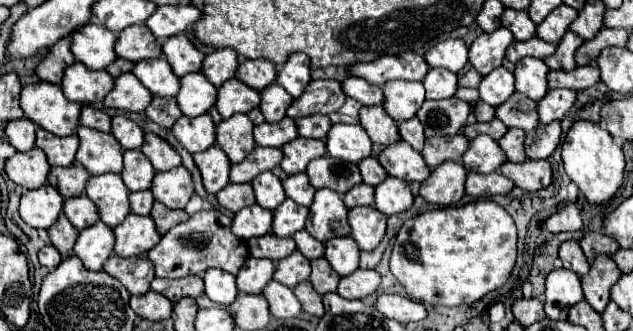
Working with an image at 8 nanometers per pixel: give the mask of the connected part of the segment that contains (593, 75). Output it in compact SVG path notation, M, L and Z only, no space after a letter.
M578 66L574 72L552 70L548 74L548 86L550 88L570 88L570 90L582 92L582 90L592 88L598 82L600 82L598 66Z

